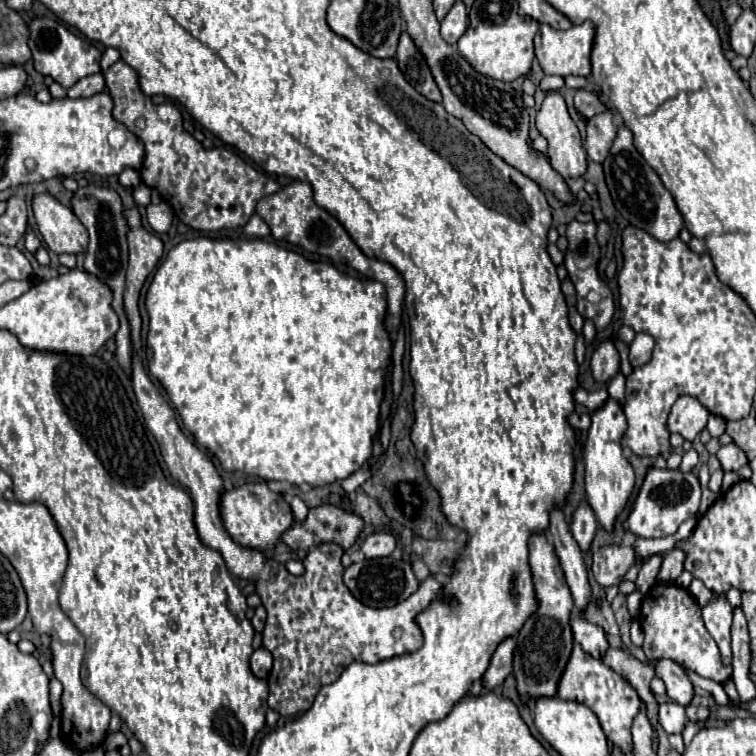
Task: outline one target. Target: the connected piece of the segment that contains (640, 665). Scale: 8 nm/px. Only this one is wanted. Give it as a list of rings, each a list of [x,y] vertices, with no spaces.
[[[610,648],[608,654],[602,658],[604,664],[608,664],[614,672],[618,672],[642,698],[646,704],[646,716],[652,724],[652,750],[658,750],[658,700],[650,692],[650,680],[656,676],[656,666],[648,662],[636,660],[628,650],[622,648]]]

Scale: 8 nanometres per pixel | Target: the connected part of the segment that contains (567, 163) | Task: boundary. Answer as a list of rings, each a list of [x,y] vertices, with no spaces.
[[[556,92],[546,94],[544,104],[542,104],[538,118],[536,118],[536,128],[548,140],[548,160],[550,160],[552,168],[562,178],[582,178],[586,172],[586,152],[582,148],[580,132],[578,132],[576,124],[572,122],[568,108],[566,108],[566,102],[560,94],[556,94]]]

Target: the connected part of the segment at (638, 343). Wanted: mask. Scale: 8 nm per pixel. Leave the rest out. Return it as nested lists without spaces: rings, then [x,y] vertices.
[[[640,332],[640,334],[636,334],[636,338],[634,338],[634,342],[630,344],[630,364],[634,366],[634,368],[640,368],[640,366],[644,366],[650,358],[652,358],[652,350],[654,350],[654,340],[652,340],[652,336],[648,336],[648,334],[644,334],[644,332]]]

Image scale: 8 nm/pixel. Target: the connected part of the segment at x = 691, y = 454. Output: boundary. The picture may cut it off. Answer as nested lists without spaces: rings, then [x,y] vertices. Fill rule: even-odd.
[[[690,448],[688,452],[684,452],[684,456],[682,456],[682,464],[680,464],[680,472],[690,472],[694,466],[698,464],[698,454],[696,454],[696,450],[694,448]]]

